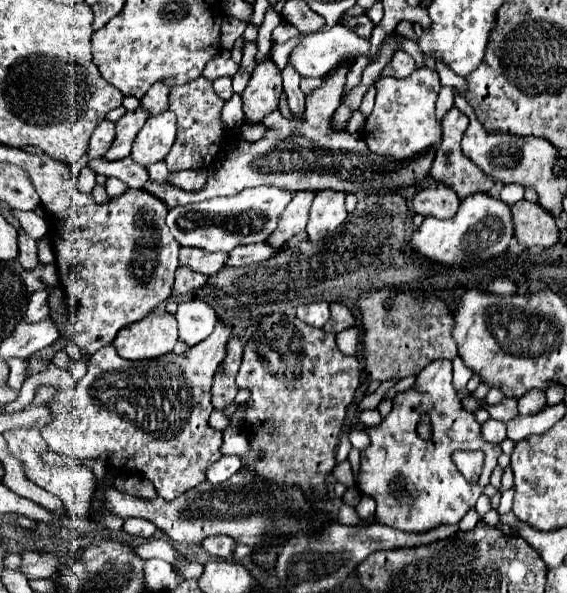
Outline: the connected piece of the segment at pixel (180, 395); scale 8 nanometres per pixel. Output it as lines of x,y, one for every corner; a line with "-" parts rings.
218,320
216,326
214,326
214,332
204,340
200,342
198,346
192,346
188,352
184,354
166,354
166,358
152,358
150,362
126,362
122,358
118,358
114,346
104,346
102,350
98,350
92,358
90,358
90,364
88,364
88,374
78,382
76,390
72,392
72,402
68,404
68,390
58,390
56,396
52,398
52,412
56,414
54,420
40,430
42,438
46,440
48,448
56,454
64,454
64,456
70,456
70,458
76,458
76,460
92,460
92,458
100,458
108,470
114,470
118,474
142,474
144,478
148,478
152,484
154,484
154,490
158,496
162,496
164,500
174,500
178,498
180,494
184,494
186,490
198,486
200,482
206,480
204,472
206,472
206,466
214,464
222,454
220,454
220,446
222,446
222,432
214,430
210,424
208,424
208,416
212,412
212,402
210,402
210,382
212,382
212,376
214,376
214,370
220,366
220,362
224,360
226,356
226,344
232,336
232,330
222,322

